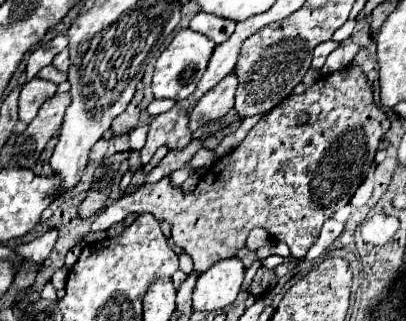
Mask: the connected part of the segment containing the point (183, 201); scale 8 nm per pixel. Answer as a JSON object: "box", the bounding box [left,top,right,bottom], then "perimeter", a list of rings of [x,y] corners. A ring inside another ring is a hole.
{"box":[92,65,390,273],"perimeter":[[[348,65],[330,75],[322,75],[302,95],[290,95],[276,109],[266,113],[248,131],[244,141],[202,177],[192,193],[184,193],[180,187],[172,187],[168,177],[152,185],[142,185],[134,193],[122,195],[110,207],[106,207],[94,219],[92,233],[106,231],[132,213],[152,213],[158,221],[168,221],[172,225],[174,243],[192,257],[194,269],[198,273],[208,271],[216,261],[236,257],[238,249],[246,245],[246,237],[254,227],[266,229],[272,239],[284,241],[290,247],[290,253],[294,253],[294,257],[300,255],[302,259],[306,251],[316,243],[324,221],[330,219],[340,207],[344,207],[366,179],[374,163],[378,143],[388,129],[390,119],[374,103],[374,89],[368,83],[362,67]],[[300,113],[306,113],[306,121],[314,123],[300,123]]]}

